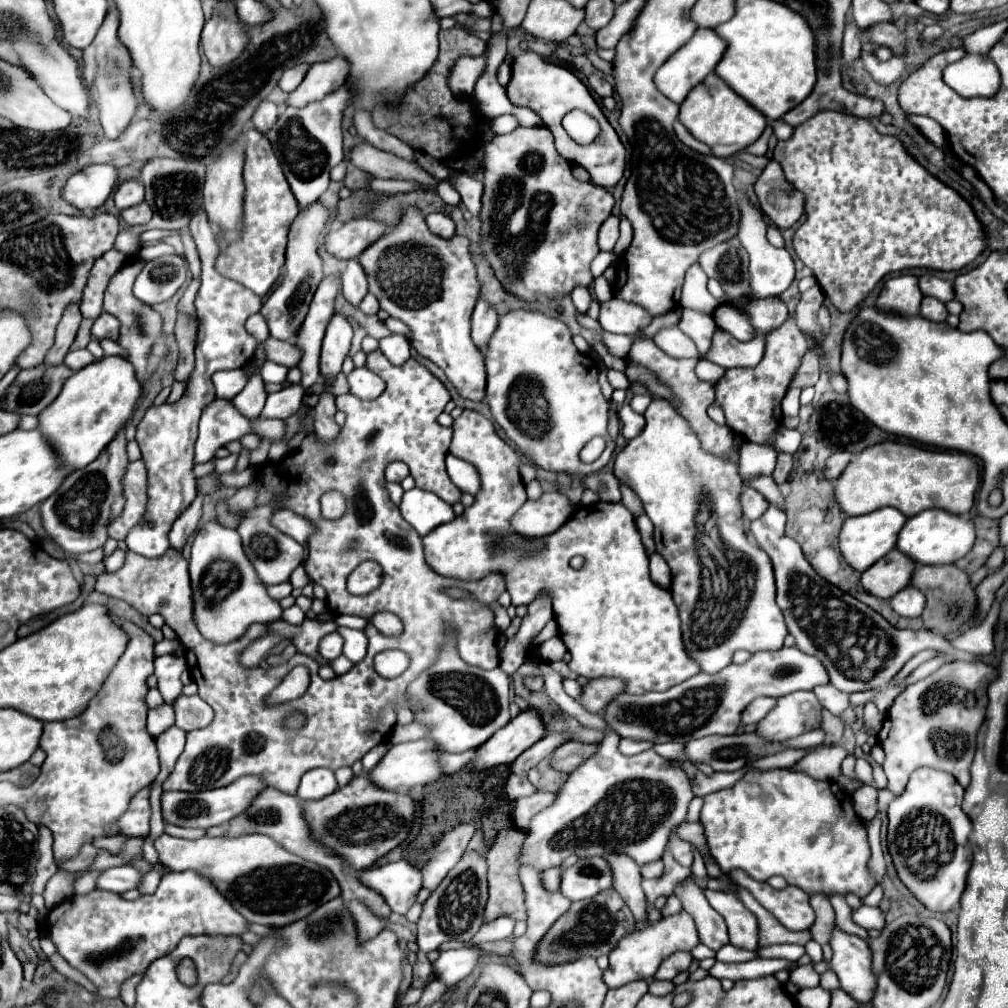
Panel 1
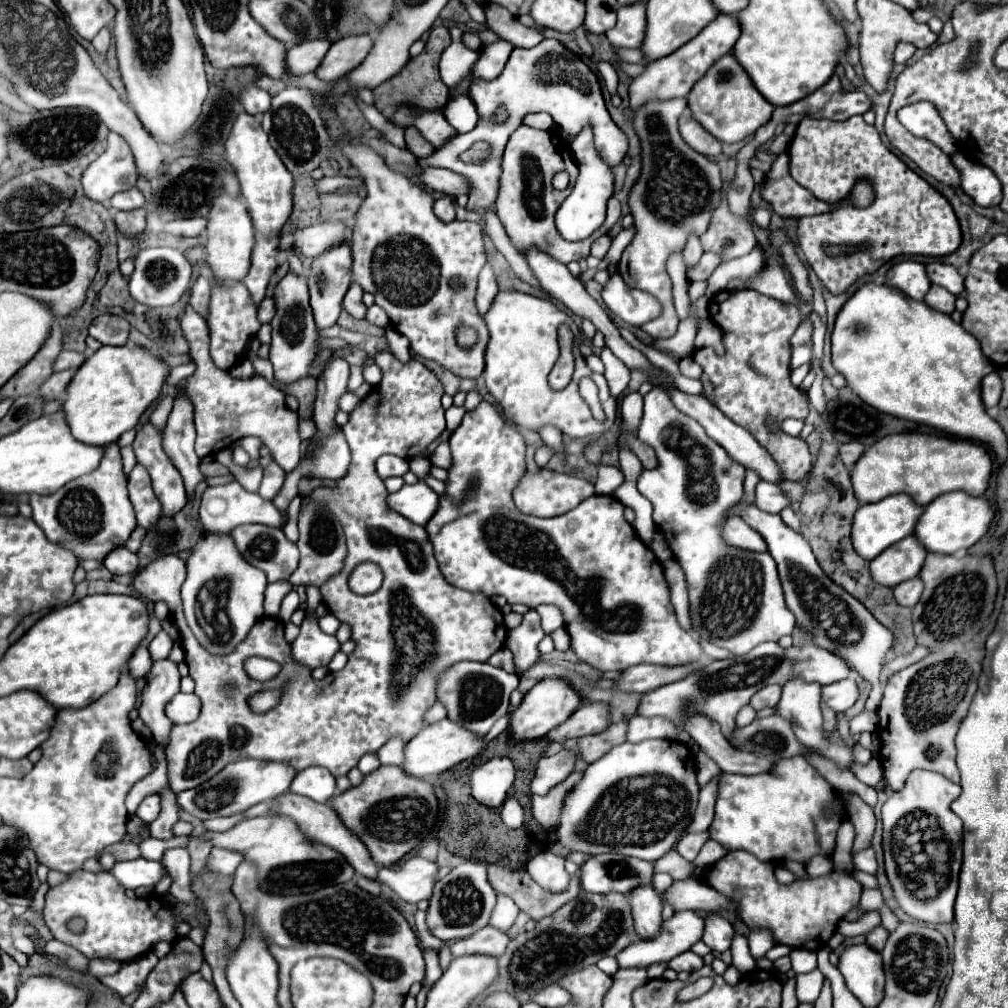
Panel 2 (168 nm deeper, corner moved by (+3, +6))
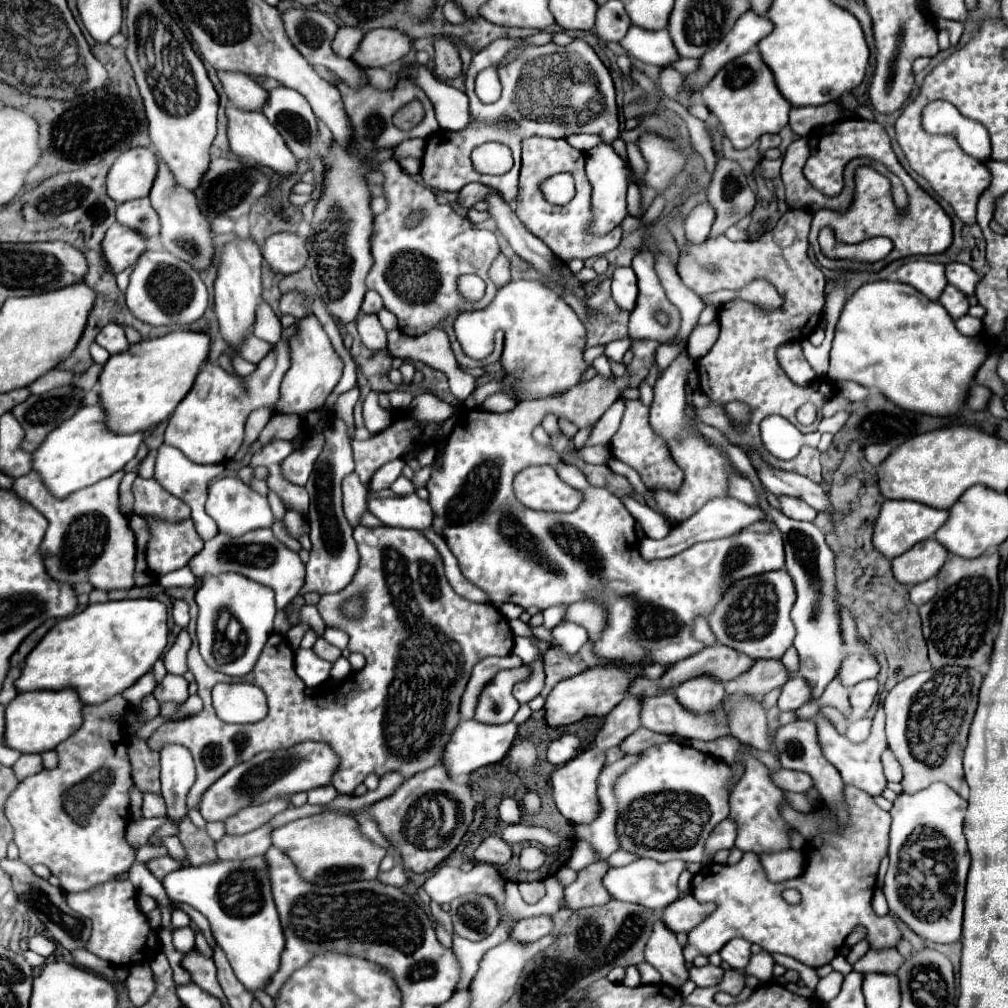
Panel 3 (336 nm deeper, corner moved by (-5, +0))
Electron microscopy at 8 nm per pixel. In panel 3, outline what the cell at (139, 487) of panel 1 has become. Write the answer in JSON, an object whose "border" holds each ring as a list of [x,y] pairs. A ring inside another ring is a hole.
{"border":[[[136,477],[132,485],[134,493],[134,513],[136,515],[152,515],[166,521],[182,521],[190,517],[190,507],[186,507],[178,497],[162,491],[160,485],[152,479]]]}

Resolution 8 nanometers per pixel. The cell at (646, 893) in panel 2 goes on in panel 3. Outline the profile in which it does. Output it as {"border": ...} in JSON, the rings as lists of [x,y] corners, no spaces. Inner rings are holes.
{"border":[[[660,919],[658,925],[654,925],[650,941],[646,943],[646,961],[660,971],[664,985],[680,989],[690,979],[682,947],[678,945],[676,935],[670,933]]]}

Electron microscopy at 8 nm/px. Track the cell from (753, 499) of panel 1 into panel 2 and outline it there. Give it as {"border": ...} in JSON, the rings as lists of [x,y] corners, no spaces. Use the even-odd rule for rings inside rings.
{"border":[[[760,481],[756,485],[756,499],[754,505],[766,513],[780,513],[782,507],[790,505],[790,499],[780,491],[776,483],[766,483]]]}

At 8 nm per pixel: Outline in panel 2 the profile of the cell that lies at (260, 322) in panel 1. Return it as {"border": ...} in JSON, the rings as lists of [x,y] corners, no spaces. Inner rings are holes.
{"border":[[[266,297],[260,305],[258,305],[258,321],[260,323],[270,323],[270,319],[274,317],[274,301],[270,297]]]}

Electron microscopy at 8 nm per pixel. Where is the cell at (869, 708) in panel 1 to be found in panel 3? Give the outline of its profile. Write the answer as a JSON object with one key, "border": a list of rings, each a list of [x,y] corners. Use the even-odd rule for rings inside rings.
{"border":[[[886,749],[886,751],[882,753],[881,761],[887,780],[900,783],[903,778],[903,772],[900,764],[894,756],[894,753],[890,749]]]}

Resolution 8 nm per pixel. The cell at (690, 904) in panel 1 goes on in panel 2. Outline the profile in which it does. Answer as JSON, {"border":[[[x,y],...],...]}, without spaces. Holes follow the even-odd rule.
{"border":[[[708,913],[704,917],[704,935],[702,935],[702,941],[712,951],[722,953],[722,951],[730,949],[732,935],[734,935],[734,929],[732,929],[728,919],[724,919],[720,915],[714,915],[714,913]]]}

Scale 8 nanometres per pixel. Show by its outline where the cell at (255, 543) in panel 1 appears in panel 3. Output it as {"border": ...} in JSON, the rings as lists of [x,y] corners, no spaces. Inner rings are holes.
{"border":[[[254,529],[240,537],[230,537],[228,533],[218,533],[210,541],[206,541],[204,549],[188,561],[188,567],[200,581],[206,575],[240,573],[260,585],[266,585],[266,587],[274,589],[278,609],[284,609],[298,595],[298,591],[304,585],[304,571],[306,571],[298,553],[290,551],[284,543],[280,543],[274,537],[272,529]]]}

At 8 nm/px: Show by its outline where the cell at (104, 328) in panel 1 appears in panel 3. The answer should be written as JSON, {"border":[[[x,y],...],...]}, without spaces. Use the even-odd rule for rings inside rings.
{"border":[[[116,323],[106,325],[106,327],[98,333],[96,343],[102,345],[102,347],[104,347],[106,351],[110,351],[112,355],[122,353],[122,351],[126,351],[126,347],[130,347],[130,343],[128,343],[128,339],[126,339],[126,335],[124,335],[124,329],[122,329],[120,325],[116,325]]]}

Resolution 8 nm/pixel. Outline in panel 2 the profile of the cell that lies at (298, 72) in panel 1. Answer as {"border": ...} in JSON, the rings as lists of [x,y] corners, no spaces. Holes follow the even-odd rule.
{"border":[[[314,39],[314,41],[306,41],[306,43],[298,43],[292,49],[286,51],[286,71],[288,75],[304,75],[304,73],[312,73],[320,61],[324,59],[326,51],[328,51],[330,43],[326,43],[326,39]]]}

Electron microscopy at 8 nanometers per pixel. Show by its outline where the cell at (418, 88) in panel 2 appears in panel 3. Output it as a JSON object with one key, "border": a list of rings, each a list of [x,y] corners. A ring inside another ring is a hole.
{"border":[[[440,37],[440,39],[436,39],[434,49],[436,49],[436,57],[434,57],[436,73],[446,79],[458,77],[460,75],[460,57],[458,57],[458,49],[452,45],[452,41],[446,37]]]}

